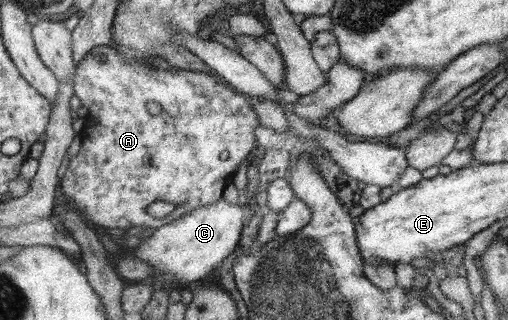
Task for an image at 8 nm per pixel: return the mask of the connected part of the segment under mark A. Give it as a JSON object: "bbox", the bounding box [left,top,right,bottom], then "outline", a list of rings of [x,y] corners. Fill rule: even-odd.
{"bbox":[61,45,260,231],"outline":[[[97,45],[95,46],[86,57],[78,63],[79,67],[75,71],[74,94],[79,97],[82,106],[89,109],[86,118],[86,124],[83,126],[83,131],[80,134],[82,139],[82,146],[77,153],[77,156],[70,160],[64,177],[61,179],[61,191],[65,196],[65,201],[81,213],[81,216],[87,221],[95,224],[99,230],[109,228],[129,229],[132,227],[145,227],[147,230],[154,231],[161,228],[163,225],[172,223],[173,221],[180,220],[181,217],[187,216],[198,208],[215,204],[215,201],[221,200],[221,193],[227,187],[229,179],[225,179],[229,173],[235,171],[237,167],[255,147],[255,135],[253,129],[260,125],[260,120],[256,110],[252,108],[250,102],[244,95],[237,93],[231,85],[224,83],[225,79],[220,77],[215,71],[214,73],[207,73],[206,71],[191,71],[190,69],[181,69],[174,67],[175,70],[161,70],[157,67],[150,65],[142,65],[136,61],[126,61],[124,57],[111,45]],[[99,55],[105,55],[103,61]],[[155,101],[161,105],[161,112],[153,116],[147,111],[147,103]],[[229,151],[229,159],[221,159],[221,153]],[[154,201],[165,201],[175,206],[175,210],[169,213],[163,219],[157,219],[153,215],[147,213],[147,207]]]}

